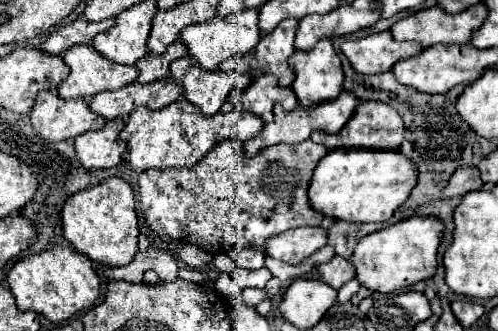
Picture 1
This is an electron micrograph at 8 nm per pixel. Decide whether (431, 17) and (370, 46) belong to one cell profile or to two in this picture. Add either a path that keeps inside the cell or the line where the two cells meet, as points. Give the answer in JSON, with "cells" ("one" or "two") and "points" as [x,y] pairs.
{"cells":"two","points":[[389,31],[391,32],[391,35],[394,37],[394,40],[397,40],[398,42],[417,42],[418,44],[421,44],[423,48]]}

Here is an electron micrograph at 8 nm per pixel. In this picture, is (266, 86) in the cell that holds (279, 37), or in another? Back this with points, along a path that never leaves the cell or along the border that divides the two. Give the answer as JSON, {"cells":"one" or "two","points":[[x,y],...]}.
{"cells":"two","points":[[261,77],[269,75],[275,76],[277,78],[278,84],[282,88],[290,87]]}

